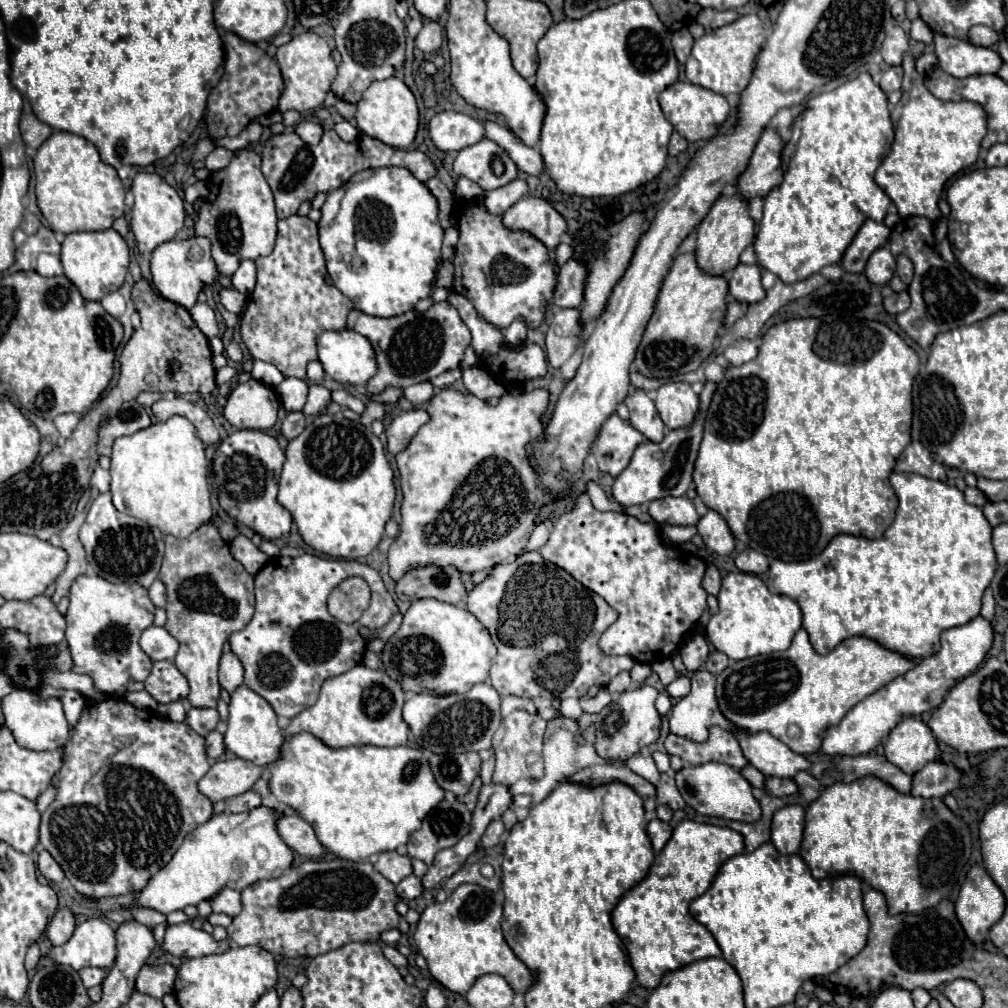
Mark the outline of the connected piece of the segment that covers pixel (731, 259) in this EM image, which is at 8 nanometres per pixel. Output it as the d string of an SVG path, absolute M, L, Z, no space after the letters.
M720 197L710 207L696 231L696 263L708 275L724 275L738 265L740 253L754 241L754 221L748 213L748 203L742 197Z

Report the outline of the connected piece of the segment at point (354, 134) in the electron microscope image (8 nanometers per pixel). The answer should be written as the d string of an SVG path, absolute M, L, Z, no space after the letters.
M340 121L340 123L336 123L336 127L334 127L334 131L340 135L340 139L344 139L344 141L356 141L358 137L360 137L360 133L358 133L358 129L354 127L354 125L350 125L348 121Z

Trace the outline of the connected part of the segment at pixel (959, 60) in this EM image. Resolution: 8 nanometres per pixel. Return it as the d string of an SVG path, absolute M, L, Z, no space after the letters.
M934 33L934 51L938 55L940 67L952 77L970 77L998 73L1002 59L990 47L976 47L968 41Z

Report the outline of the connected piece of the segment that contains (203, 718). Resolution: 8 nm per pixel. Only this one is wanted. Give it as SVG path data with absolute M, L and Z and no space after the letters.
M192 707L192 709L188 709L188 715L186 715L186 723L202 737L206 737L210 731L214 731L218 721L220 721L220 717L218 717L216 709Z

